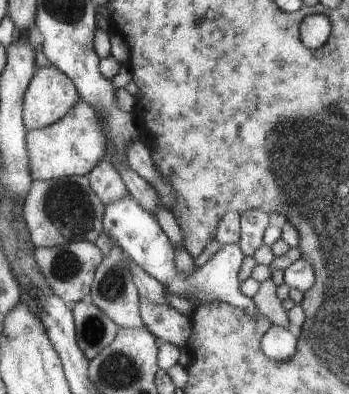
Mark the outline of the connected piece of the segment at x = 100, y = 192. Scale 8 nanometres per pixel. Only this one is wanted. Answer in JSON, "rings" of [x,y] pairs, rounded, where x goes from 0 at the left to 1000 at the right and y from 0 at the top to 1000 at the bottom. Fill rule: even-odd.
{"rings":[[[289,404],[244,447],[292,520],[309,520],[344,505],[355,490],[370,490],[338,434],[327,429],[327,414],[309,404]]]}

